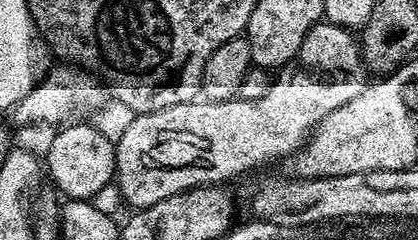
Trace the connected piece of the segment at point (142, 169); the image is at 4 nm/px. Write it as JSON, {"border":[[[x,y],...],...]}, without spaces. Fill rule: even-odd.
{"border":[[[325,20],[316,23],[304,36],[300,52],[289,66],[277,71],[268,92],[260,100],[244,100],[237,97],[229,102],[195,100],[184,104],[172,104],[172,108],[157,110],[151,114],[139,114],[132,120],[124,136],[116,143],[116,186],[128,205],[147,210],[152,204],[195,186],[226,184],[229,178],[254,170],[265,162],[277,158],[289,159],[302,149],[314,127],[338,108],[344,108],[350,100],[360,96],[368,84],[368,71],[362,59],[359,39],[349,29],[338,27]]]}

